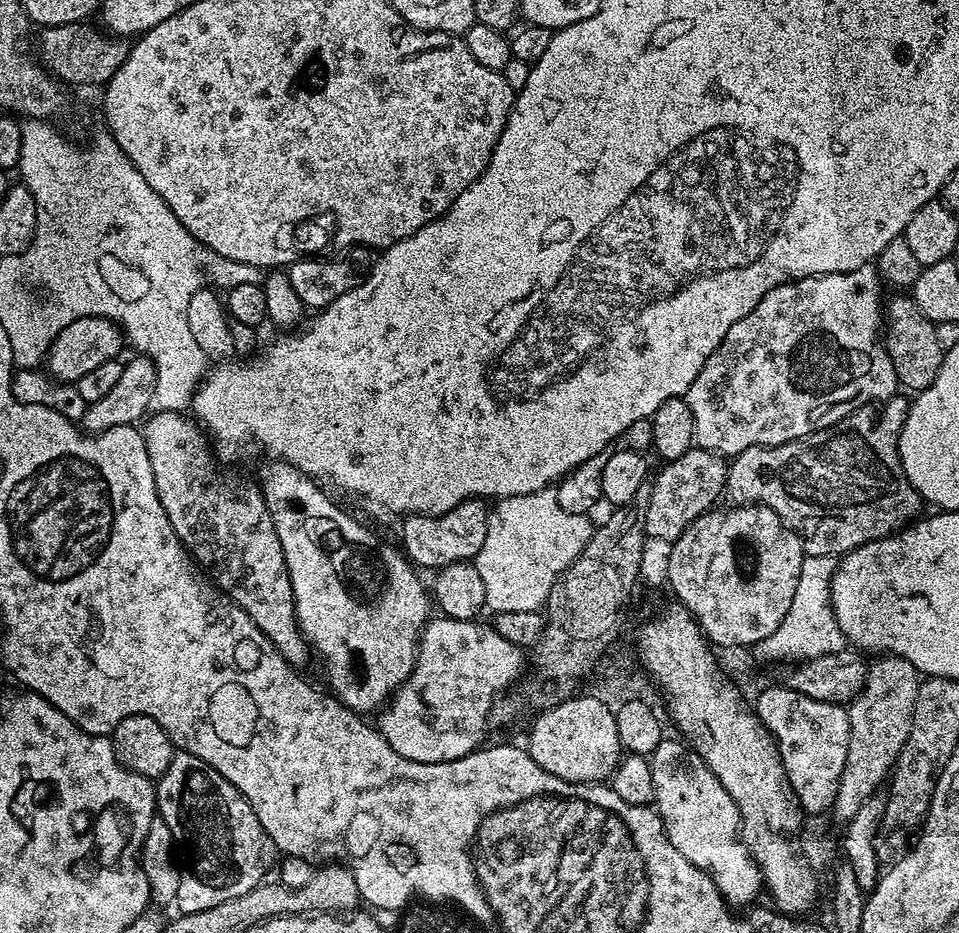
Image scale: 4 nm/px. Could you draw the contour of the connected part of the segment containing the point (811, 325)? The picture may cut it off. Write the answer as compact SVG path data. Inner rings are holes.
M871 263L863 264L858 270L807 276L801 280L792 280L788 284L774 286L774 290L766 293L762 302L758 302L758 306L754 306L754 310L750 310L746 318L738 318L738 322L734 322L734 326L726 330L726 338L722 338L718 350L714 350L714 354L706 358L706 366L702 366L702 370L698 370L698 378L690 382L686 399L690 406L690 414L694 414L695 443L721 458L731 458L737 456L742 450L750 450L750 446L778 446L782 442L808 436L812 432L829 428L837 420L846 418L858 408L871 405L873 402L890 400L897 395L898 381L894 374L894 362L890 362L882 343L880 288L882 289L880 273Z

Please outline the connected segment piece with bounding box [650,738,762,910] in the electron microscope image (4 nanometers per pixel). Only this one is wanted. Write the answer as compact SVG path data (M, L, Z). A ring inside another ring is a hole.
M671 738L661 740L660 745L653 750L650 757L656 791L654 807L660 813L660 821L664 823L664 832L668 835L668 841L678 850L678 854L694 862L694 866L701 868L712 879L714 886L718 886L729 908L747 909L759 901L756 899L759 898L760 892L762 896L762 881L759 866L746 850L743 840L740 839L738 806L734 806L734 798L726 794L722 782L714 778L712 771L705 766L703 758L692 751L687 744L679 739L676 740L671 740Z

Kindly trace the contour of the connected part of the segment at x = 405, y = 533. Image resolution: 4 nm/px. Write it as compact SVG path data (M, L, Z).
M473 498L462 501L454 506L454 510L441 516L407 517L403 521L404 529L400 532L402 551L420 570L439 570L454 562L475 561L478 550L482 550L482 542L486 542L489 511L489 505L483 499Z

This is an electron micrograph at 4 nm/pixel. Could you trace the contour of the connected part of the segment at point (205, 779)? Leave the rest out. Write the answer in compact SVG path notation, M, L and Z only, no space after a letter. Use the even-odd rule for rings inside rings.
M177 751L172 757L172 761L166 766L166 772L162 774L159 780L154 784L156 790L156 812L159 819L166 822L166 826L170 826L170 834L172 835L173 845L178 846L188 856L180 856L178 867L180 869L180 885L178 886L178 894L174 901L175 907L180 907L181 913L185 912L201 912L202 910L210 910L210 906L222 906L222 902L230 902L230 898L238 898L238 894L246 894L246 890L254 890L254 886L258 886L265 879L264 876L264 844L266 848L266 837L264 828L258 822L258 814L254 814L254 810L250 806L250 802L238 791L234 786L230 786L230 782L226 782L226 778L222 778L222 774L218 774L218 770L214 770L214 766L210 766L206 762L202 762L202 758L194 758L194 754L189 752Z

